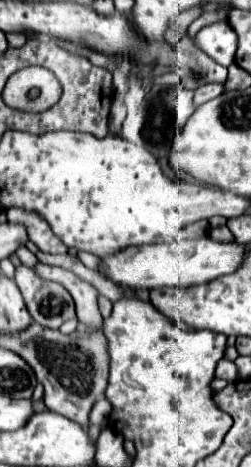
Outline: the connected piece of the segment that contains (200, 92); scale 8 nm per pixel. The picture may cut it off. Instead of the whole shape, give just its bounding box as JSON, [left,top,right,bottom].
[194,84,224,106]

